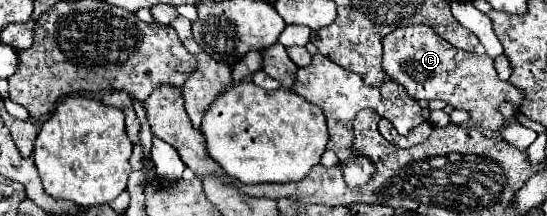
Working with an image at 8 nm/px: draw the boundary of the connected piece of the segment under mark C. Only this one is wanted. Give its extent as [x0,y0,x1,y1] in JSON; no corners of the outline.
[381,26,523,130]

